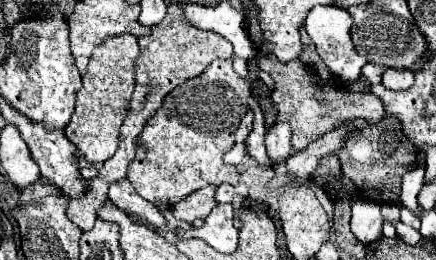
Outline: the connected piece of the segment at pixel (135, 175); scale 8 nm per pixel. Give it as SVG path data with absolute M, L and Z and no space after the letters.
M214 60L202 76L196 76L192 80L186 80L166 100L162 106L154 112L154 116L148 120L144 130L140 132L136 140L136 156L128 166L128 182L134 186L134 190L146 198L148 202L160 200L166 206L176 204L178 200L186 198L190 192L204 188L208 184L238 184L240 174L236 168L230 168L224 164L222 156L234 146L234 132L242 120L242 116L248 112L248 98L250 98L250 84L240 78L234 68L232 60Z

